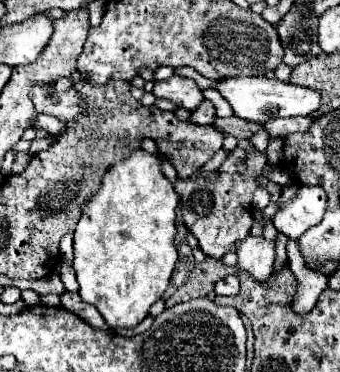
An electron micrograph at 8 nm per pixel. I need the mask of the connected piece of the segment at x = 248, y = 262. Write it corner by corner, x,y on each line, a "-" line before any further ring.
248,236
236,246
238,256
238,268
242,272
252,274
254,280
266,282
266,278
272,276
272,264
274,264
274,242
258,236

